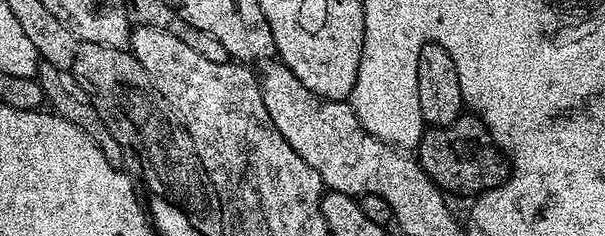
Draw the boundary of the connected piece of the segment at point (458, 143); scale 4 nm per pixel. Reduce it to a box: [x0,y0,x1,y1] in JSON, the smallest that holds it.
[415,115,511,199]

